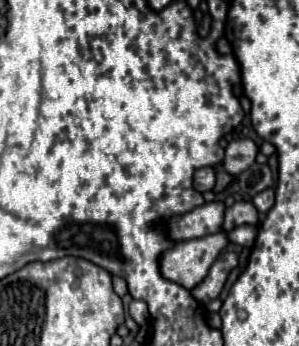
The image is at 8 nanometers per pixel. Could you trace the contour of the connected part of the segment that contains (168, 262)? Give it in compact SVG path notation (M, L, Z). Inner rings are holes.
M224 231L200 239L180 241L176 247L168 249L162 255L162 275L192 291L206 277L210 265L218 259L220 251L228 244Z

